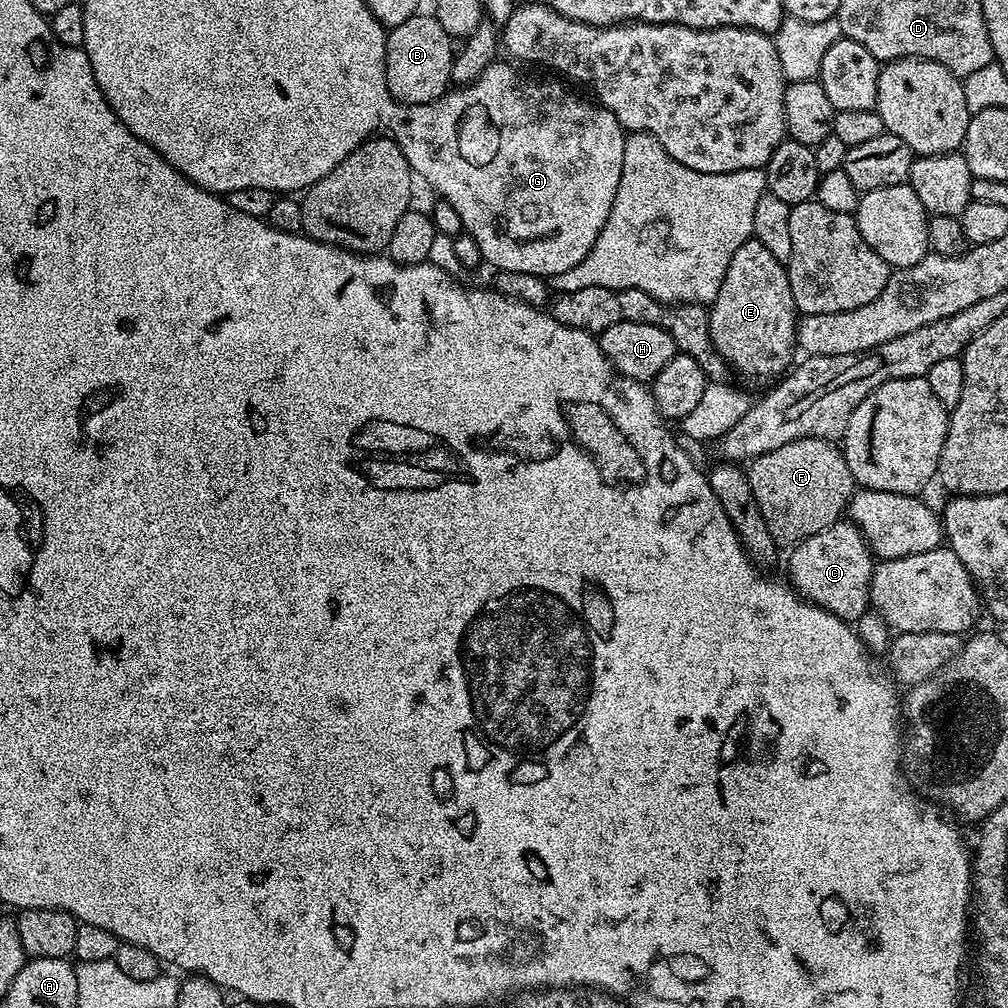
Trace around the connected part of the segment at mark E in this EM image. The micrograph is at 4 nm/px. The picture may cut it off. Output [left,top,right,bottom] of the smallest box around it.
[708,238,798,390]

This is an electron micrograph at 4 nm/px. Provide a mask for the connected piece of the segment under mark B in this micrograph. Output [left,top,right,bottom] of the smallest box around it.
[384,14,454,104]

